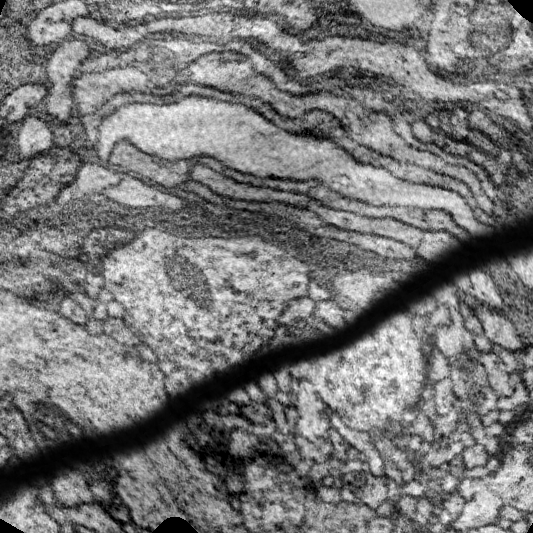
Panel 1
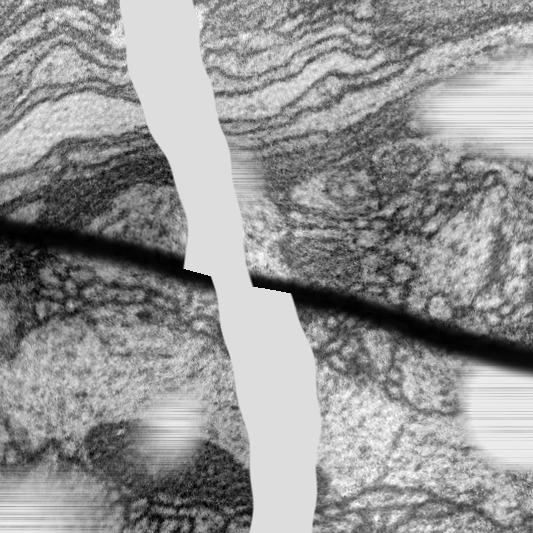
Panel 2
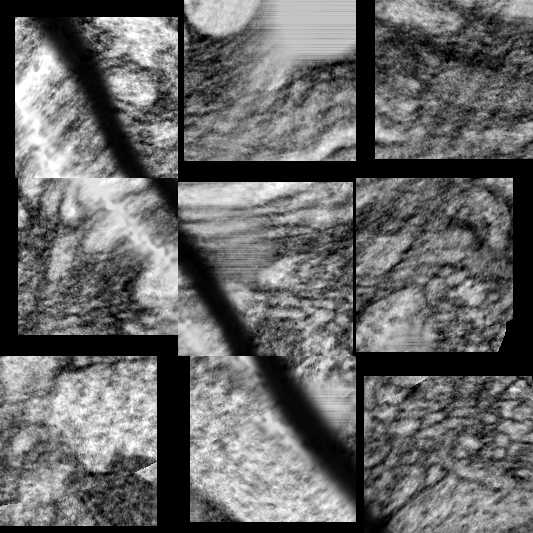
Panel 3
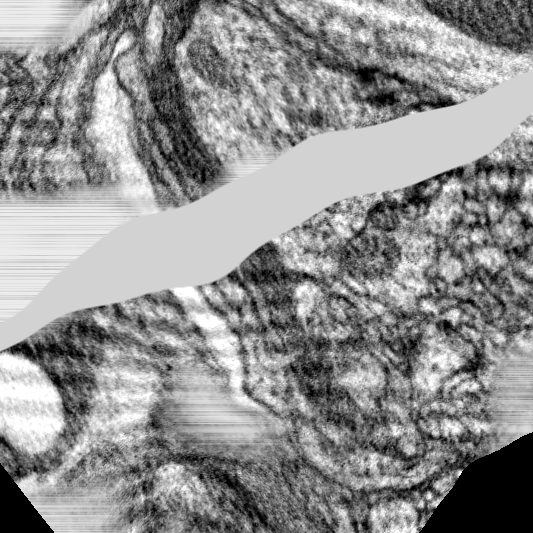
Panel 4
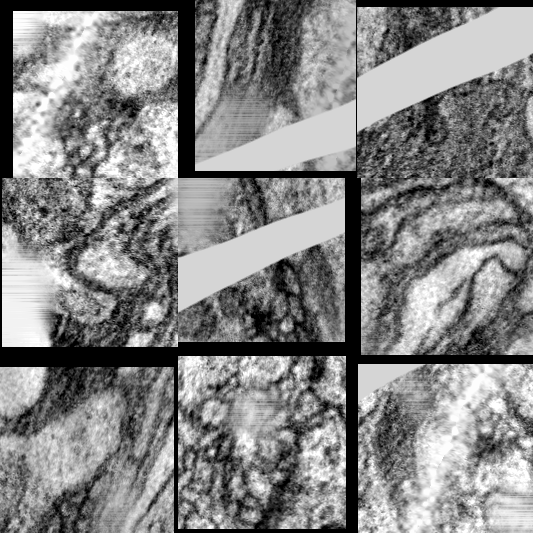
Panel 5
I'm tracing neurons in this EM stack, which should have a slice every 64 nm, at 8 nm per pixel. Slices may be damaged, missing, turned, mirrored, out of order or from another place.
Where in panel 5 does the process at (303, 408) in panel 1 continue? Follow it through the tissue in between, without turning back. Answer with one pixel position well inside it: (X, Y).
(244, 448)

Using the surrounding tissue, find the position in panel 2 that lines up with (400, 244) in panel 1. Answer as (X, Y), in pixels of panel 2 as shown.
(315, 129)

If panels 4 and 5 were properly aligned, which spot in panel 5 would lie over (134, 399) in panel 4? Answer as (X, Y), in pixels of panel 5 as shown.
(71, 462)

